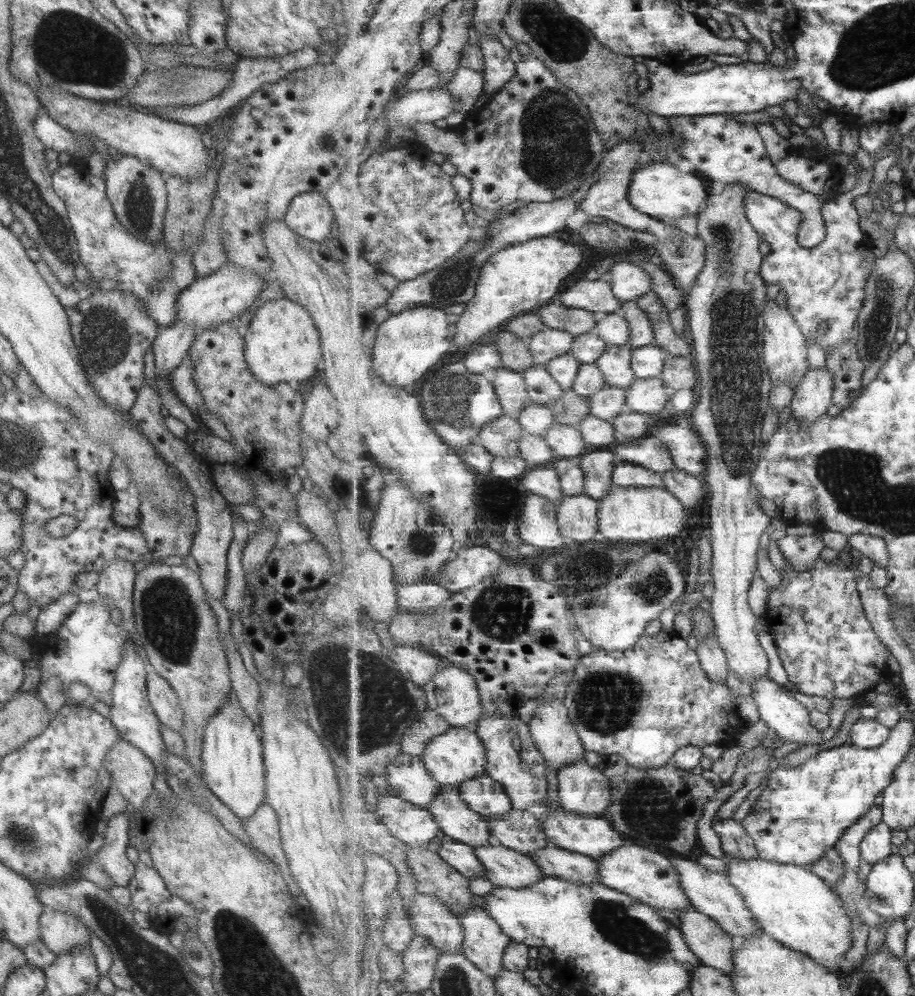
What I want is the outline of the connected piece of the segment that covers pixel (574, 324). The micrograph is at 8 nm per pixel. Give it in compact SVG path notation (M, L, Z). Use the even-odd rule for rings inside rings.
M555 301L537 312L548 327L570 332L577 338L597 330L602 315L580 308L570 308Z

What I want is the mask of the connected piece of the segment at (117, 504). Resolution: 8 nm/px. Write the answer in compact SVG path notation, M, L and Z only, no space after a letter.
M131 482L126 490L115 491L113 519L128 529L138 526L141 517L141 496L138 487Z

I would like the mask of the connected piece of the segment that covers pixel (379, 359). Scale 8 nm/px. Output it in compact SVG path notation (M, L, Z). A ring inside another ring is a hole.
M417 307L400 315L382 315L381 330L374 350L374 373L388 386L412 386L430 370L442 365L446 353L454 350L455 320L447 310Z

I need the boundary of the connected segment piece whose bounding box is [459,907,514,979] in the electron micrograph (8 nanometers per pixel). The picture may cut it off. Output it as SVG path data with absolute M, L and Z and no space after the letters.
M473 908L468 913L459 917L462 920L462 924L464 924L464 928L466 928L465 955L476 966L486 971L486 974L489 974L494 979L498 978L505 972L506 951L514 941L513 938L506 934L501 924L489 914L486 908Z

